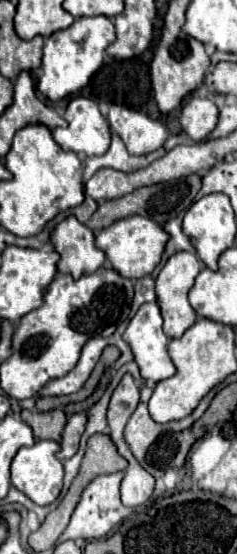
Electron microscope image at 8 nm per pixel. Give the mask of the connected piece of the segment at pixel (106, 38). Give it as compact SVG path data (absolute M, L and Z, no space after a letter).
M108 16L76 18L70 28L54 32L44 44L42 76L38 78L38 90L48 100L62 100L66 96L74 96L100 70L100 66L104 62L104 50L114 40L116 40L114 24Z

